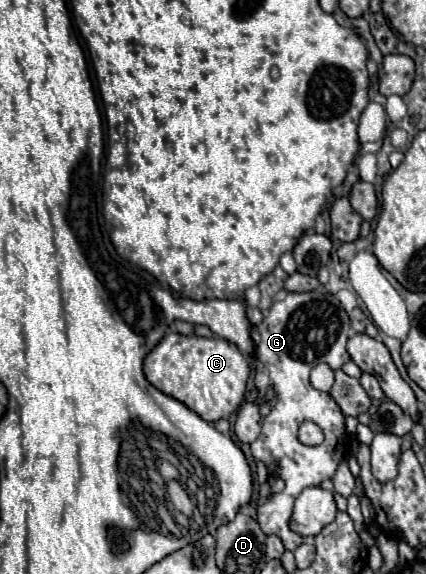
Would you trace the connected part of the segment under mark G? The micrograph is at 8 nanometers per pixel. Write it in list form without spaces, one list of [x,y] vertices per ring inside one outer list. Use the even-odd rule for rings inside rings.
[[[317,290],[303,294],[289,292],[285,300],[273,302],[261,324],[251,328],[257,372],[269,372],[269,380],[273,380],[269,386],[275,388],[279,398],[273,410],[265,416],[263,430],[251,444],[251,450],[255,460],[265,464],[277,462],[279,476],[285,482],[285,490],[281,494],[273,494],[267,504],[257,508],[257,522],[267,536],[279,536],[289,552],[295,552],[295,548],[305,542],[301,536],[289,530],[293,502],[305,488],[331,480],[349,448],[349,434],[345,430],[345,416],[341,414],[341,408],[331,394],[315,390],[309,382],[309,374],[317,364],[327,364],[331,370],[339,370],[349,360],[345,350],[349,330],[349,316],[341,302],[333,294],[323,294]],[[303,420],[311,420],[321,426],[325,432],[325,442],[321,446],[303,446],[297,440],[297,428]]]

